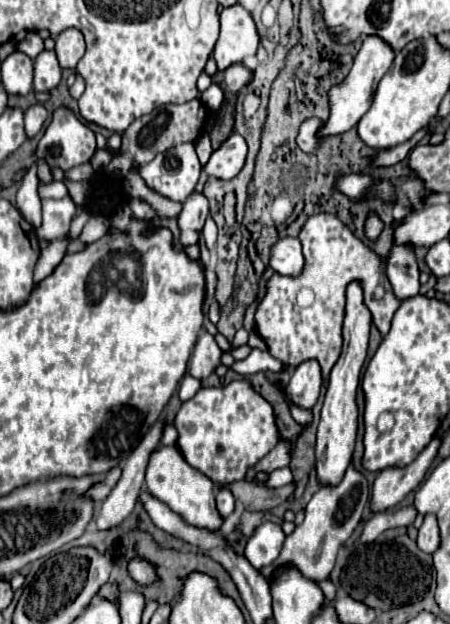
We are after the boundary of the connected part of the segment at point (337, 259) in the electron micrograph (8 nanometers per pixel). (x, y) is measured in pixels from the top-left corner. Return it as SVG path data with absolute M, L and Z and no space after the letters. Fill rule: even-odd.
M332 214L312 216L300 232L302 250L306 256L306 268L302 276L278 276L274 274L268 280L268 292L262 298L256 312L256 330L270 348L270 354L288 366L298 366L304 360L316 358L322 366L324 378L328 378L330 368L340 356L342 350L342 320L344 320L344 292L350 280L362 280L364 300L372 312L372 320L378 326L380 334L388 334L394 312L400 306L400 300L392 294L390 286L382 280L386 278L384 262L368 250L368 246L358 240L346 224L342 224ZM302 288L314 292L312 306L302 308L296 300Z

